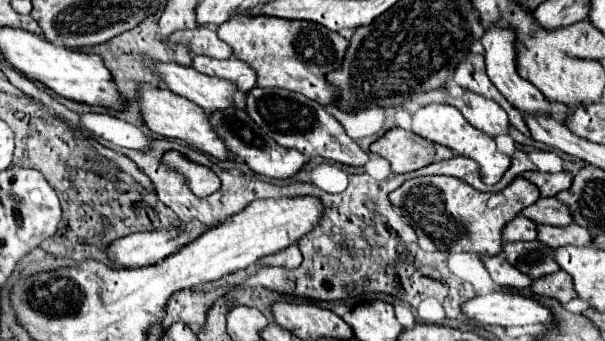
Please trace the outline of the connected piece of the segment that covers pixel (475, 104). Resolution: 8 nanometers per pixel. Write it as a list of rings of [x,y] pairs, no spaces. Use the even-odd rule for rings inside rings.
[[[465,91],[465,95],[461,99],[449,99],[447,103],[457,105],[459,111],[463,113],[463,117],[473,127],[477,127],[479,131],[483,131],[489,137],[509,133],[509,129],[511,129],[507,113],[491,99],[485,99],[481,95],[473,95],[471,91]]]

